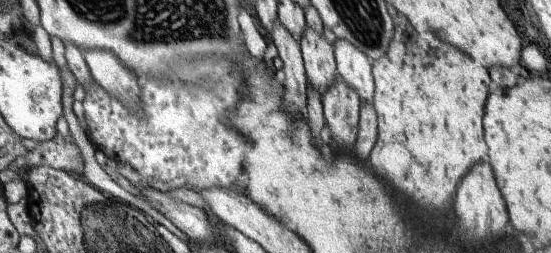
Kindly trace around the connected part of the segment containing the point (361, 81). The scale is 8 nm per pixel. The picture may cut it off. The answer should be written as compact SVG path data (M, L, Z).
M346 39L334 42L336 71L359 94L361 103L372 103L375 84L371 60Z

